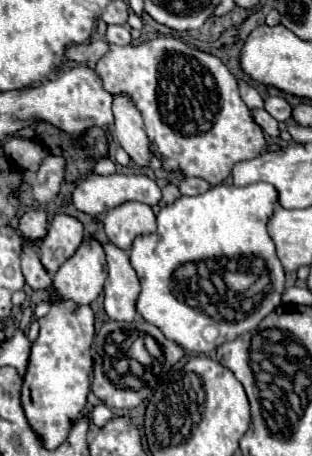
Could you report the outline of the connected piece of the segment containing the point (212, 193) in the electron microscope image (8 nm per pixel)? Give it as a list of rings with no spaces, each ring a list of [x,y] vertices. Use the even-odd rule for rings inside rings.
[[[251,183],[247,187],[217,185],[203,195],[181,197],[175,203],[165,205],[157,215],[157,231],[153,235],[137,237],[129,251],[131,265],[141,281],[137,299],[139,315],[147,323],[159,327],[167,339],[191,353],[211,353],[221,339],[233,341],[255,329],[281,303],[285,291],[285,271],[267,231],[277,201],[279,195],[271,183]],[[237,255],[249,259],[259,257],[265,261],[271,273],[269,295],[249,299],[245,305],[241,301],[245,297],[239,297],[225,285],[223,289],[217,289],[219,283],[213,281],[217,273],[207,263],[221,263],[219,257],[231,259]],[[209,305],[217,311],[207,311]],[[209,327],[217,329],[215,339],[205,337],[205,329]]]

